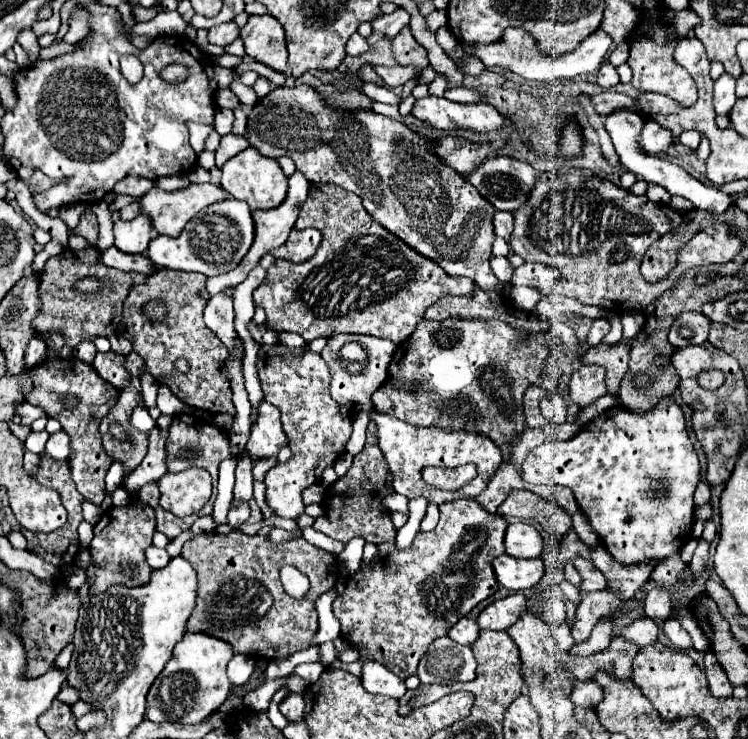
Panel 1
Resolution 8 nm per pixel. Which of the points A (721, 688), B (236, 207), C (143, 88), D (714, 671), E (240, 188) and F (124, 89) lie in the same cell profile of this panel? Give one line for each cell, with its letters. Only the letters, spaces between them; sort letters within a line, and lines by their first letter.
A D
B
C F
E

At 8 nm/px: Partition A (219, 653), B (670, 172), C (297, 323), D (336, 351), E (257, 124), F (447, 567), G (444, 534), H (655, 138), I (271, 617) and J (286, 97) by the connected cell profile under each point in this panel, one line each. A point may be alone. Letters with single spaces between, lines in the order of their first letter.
A
B
C
D
E J
F G
H
I

